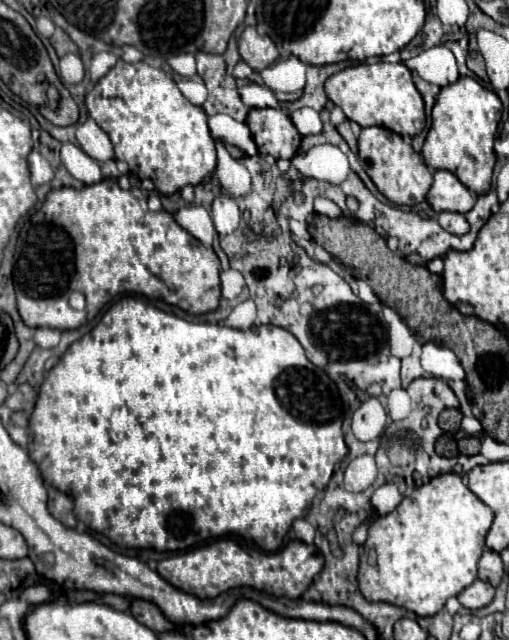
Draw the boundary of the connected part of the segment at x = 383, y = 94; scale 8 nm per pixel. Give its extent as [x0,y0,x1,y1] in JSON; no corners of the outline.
[326,60,426,136]

